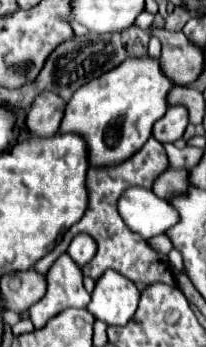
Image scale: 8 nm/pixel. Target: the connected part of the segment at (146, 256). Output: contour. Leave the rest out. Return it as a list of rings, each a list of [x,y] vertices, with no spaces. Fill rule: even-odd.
[[[149,138],[145,142],[145,146],[135,152],[131,158],[113,164],[113,166],[91,166],[87,172],[87,188],[89,188],[89,208],[85,212],[85,216],[71,228],[71,234],[89,234],[95,242],[97,242],[97,254],[95,258],[85,266],[85,276],[99,280],[103,276],[105,270],[117,270],[123,272],[123,276],[131,278],[135,284],[155,284],[155,282],[165,282],[169,286],[177,286],[175,284],[175,276],[171,272],[169,266],[169,258],[159,254],[157,250],[153,250],[149,246],[149,242],[145,238],[141,238],[139,234],[131,232],[125,222],[121,220],[119,212],[117,212],[117,200],[119,196],[131,188],[131,186],[141,186],[151,190],[153,182],[169,168],[169,160],[167,154],[161,146],[161,142],[157,142],[155,138]]]

